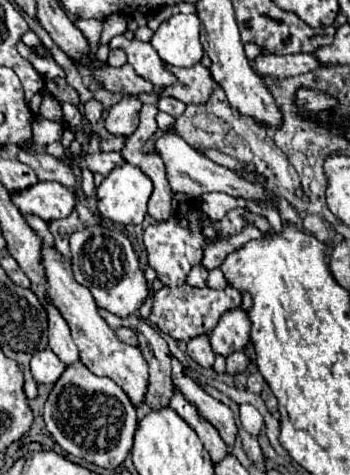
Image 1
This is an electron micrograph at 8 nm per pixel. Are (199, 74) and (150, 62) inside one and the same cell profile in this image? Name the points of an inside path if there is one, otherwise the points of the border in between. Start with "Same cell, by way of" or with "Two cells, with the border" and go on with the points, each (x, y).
Two cells, with the border (159, 91), (177, 82), (177, 77), (168, 70), (168, 66)

